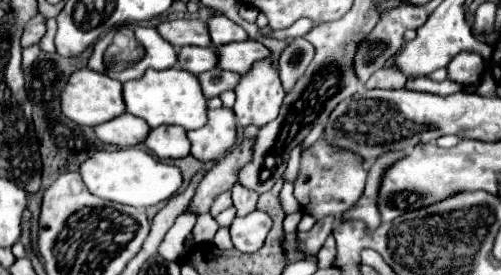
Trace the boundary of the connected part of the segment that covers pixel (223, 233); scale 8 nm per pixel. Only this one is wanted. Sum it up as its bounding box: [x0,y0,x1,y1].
[213,226,233,250]

